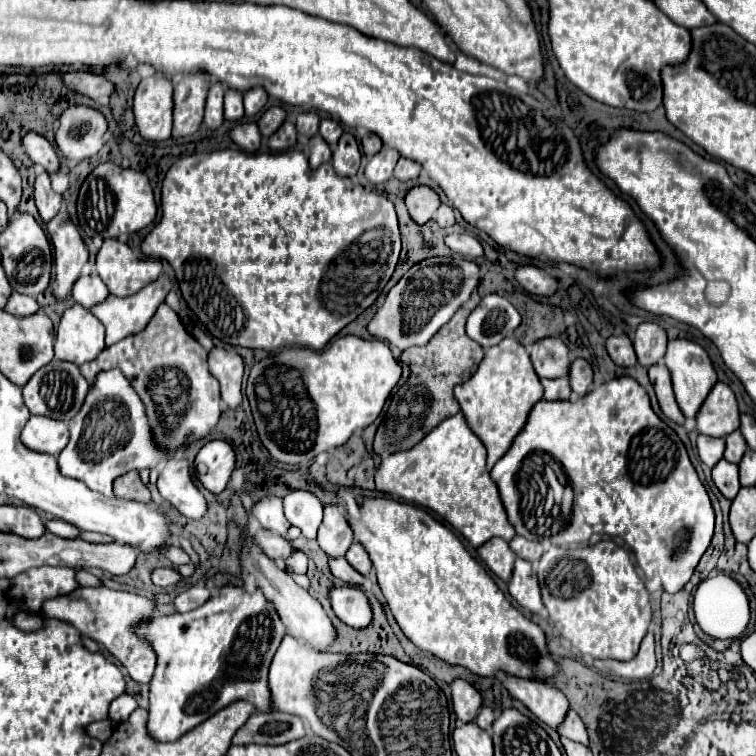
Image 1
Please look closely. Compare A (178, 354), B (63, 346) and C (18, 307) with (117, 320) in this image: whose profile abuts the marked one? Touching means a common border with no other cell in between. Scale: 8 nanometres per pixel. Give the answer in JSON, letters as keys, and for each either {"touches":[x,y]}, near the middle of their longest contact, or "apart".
{"A":{"touches":[139,331]},"B":{"touches":[102,325]},"C":"apart"}

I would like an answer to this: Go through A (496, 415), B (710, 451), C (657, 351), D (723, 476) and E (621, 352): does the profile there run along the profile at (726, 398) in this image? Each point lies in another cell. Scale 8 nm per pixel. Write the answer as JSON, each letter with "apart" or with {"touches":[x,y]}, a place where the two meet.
{"A":"apart","B":{"touches":[711,435]},"C":"apart","D":"apart","E":"apart"}

